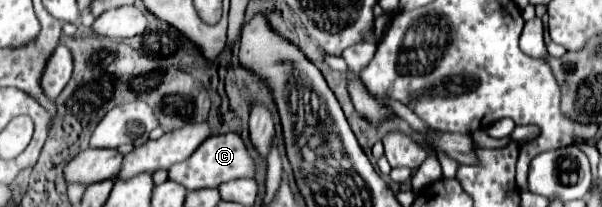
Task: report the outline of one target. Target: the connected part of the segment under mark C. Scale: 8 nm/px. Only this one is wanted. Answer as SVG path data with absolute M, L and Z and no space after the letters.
M224 133L224 135L212 135L212 137L208 137L198 147L198 151L192 153L190 159L172 165L168 173L170 173L172 181L178 181L188 191L194 191L194 189L204 189L204 187L218 187L218 185L222 185L226 181L240 179L240 177L254 179L254 175L256 175L256 163L252 159L252 155L248 153L244 139L238 133Z

